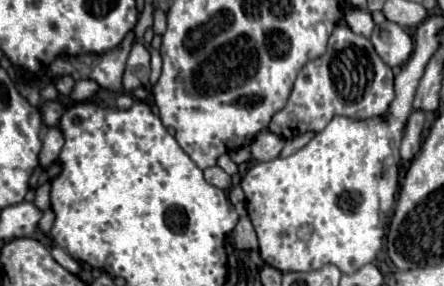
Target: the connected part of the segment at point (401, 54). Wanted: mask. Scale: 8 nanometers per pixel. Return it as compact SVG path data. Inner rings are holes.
M383 21L381 25L375 27L375 31L371 35L371 43L373 43L377 55L389 67L407 63L407 59L411 57L411 51L413 51L411 35L403 27L399 27L397 23L391 23L391 21Z

